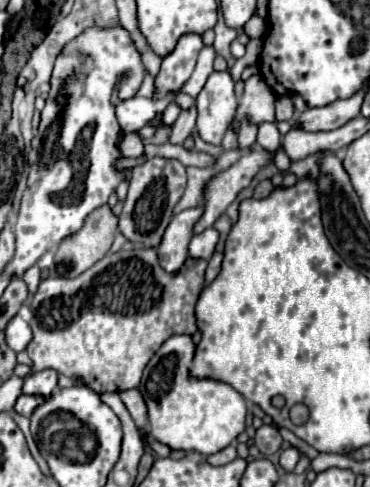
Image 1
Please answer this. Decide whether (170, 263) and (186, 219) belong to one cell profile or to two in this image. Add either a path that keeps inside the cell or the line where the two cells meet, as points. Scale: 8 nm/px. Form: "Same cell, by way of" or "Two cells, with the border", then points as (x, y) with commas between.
Same cell, by way of (182, 242)

